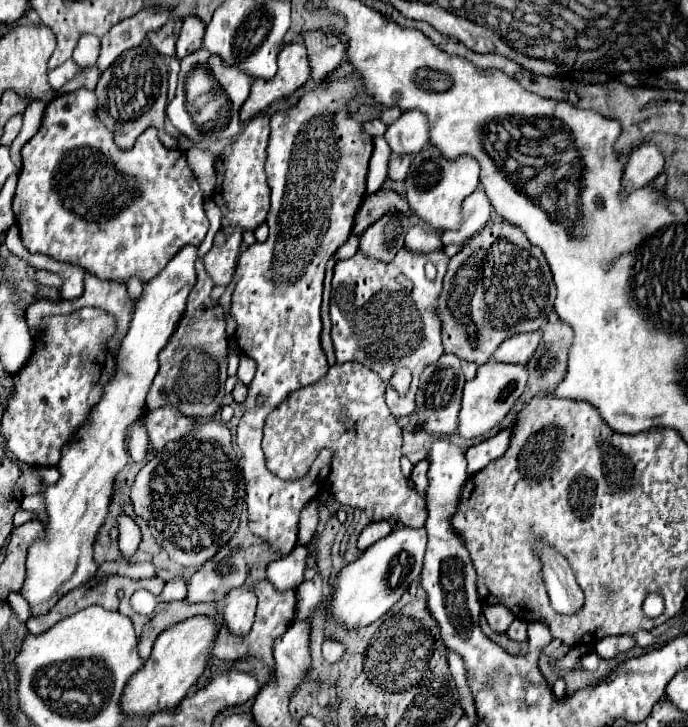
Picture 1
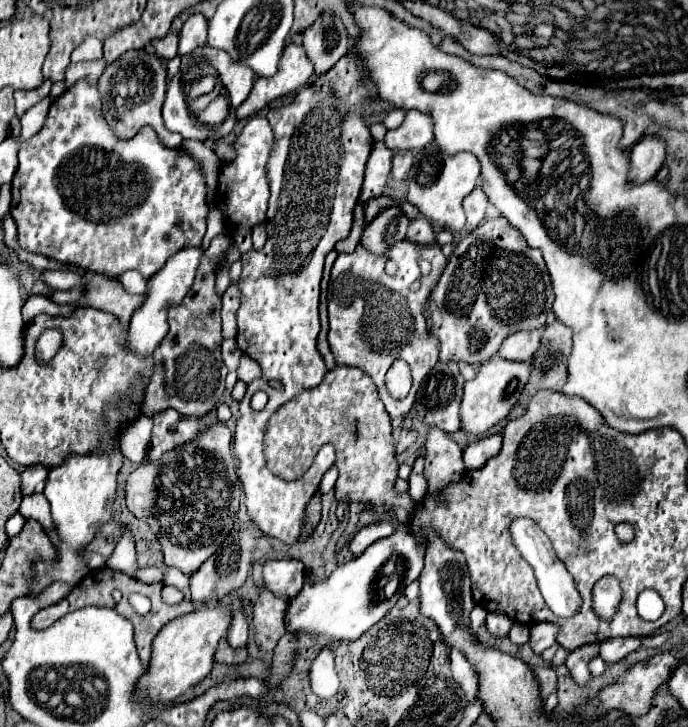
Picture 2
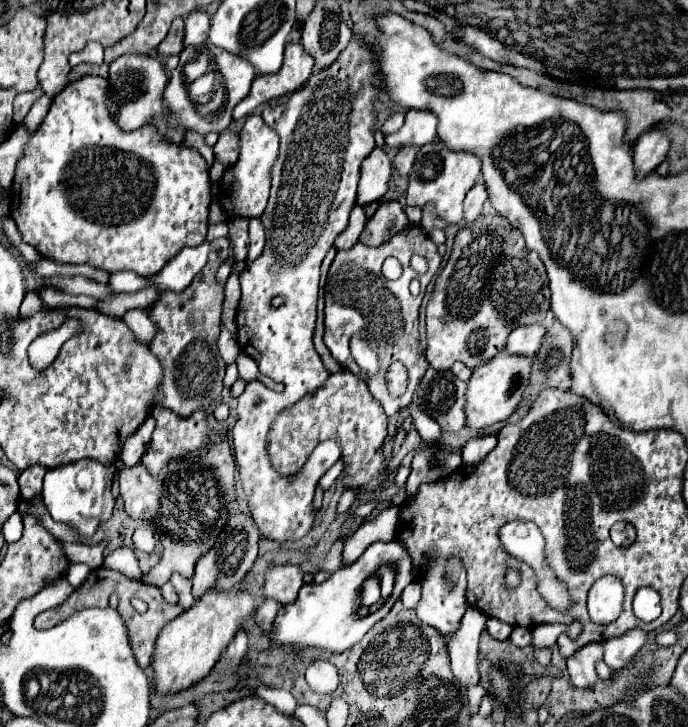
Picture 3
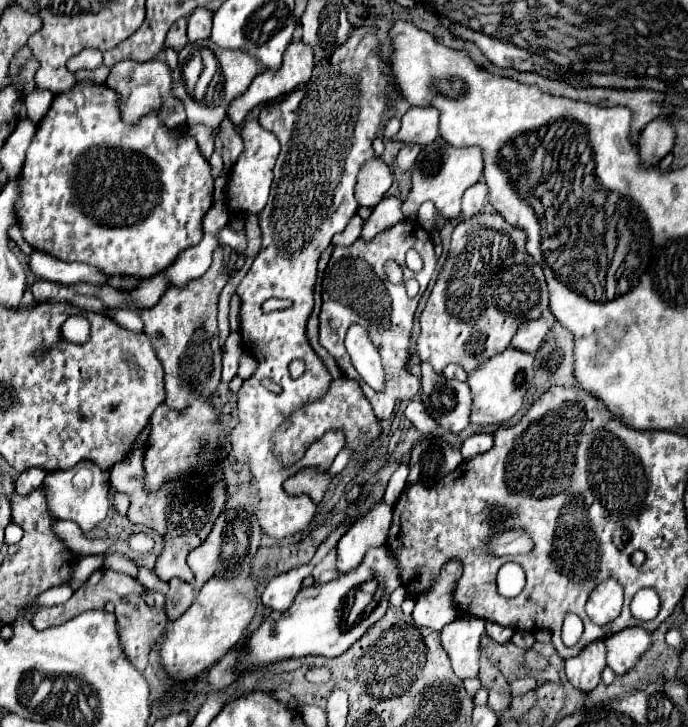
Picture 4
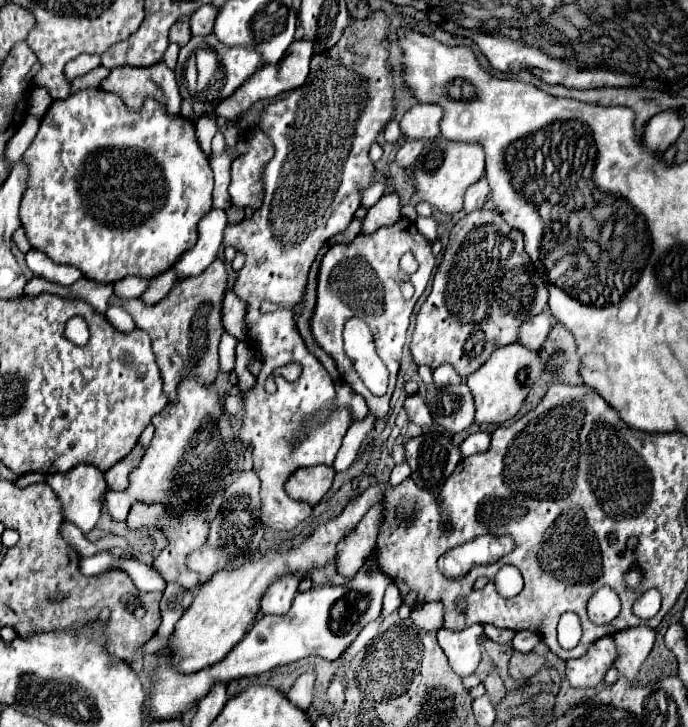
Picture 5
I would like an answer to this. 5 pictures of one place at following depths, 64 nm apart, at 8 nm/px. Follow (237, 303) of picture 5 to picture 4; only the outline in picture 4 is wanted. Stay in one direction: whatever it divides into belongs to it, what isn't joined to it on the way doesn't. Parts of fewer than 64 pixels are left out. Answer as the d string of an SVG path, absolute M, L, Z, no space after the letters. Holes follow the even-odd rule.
M236 294L230 298L228 320L230 320L230 330L232 332L240 332L240 298Z

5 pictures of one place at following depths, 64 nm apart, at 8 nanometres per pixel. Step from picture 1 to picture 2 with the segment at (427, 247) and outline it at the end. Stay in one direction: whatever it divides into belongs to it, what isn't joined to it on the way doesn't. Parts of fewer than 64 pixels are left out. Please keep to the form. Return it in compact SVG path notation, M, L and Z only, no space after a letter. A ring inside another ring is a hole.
M420 216L420 218L416 218L416 220L410 222L406 238L416 240L418 244L434 244L434 230L432 230L430 222Z

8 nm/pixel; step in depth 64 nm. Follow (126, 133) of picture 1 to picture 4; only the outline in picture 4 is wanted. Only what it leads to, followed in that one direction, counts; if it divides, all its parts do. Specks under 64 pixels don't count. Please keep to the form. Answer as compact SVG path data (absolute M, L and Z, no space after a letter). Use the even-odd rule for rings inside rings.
M124 60L120 64L114 64L110 70L110 76L106 78L106 86L116 90L122 100L122 112L126 122L136 122L140 116L148 114L150 110L164 112L164 122L168 122L168 128L184 128L186 126L186 112L184 106L174 100L172 94L172 70L162 60L152 60L148 64L136 64L132 60Z

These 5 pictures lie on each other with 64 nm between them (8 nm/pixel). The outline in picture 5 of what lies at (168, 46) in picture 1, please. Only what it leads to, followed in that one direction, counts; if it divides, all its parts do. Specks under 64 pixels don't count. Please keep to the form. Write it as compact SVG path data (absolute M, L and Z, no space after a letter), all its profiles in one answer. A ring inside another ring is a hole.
M182 16L174 26L172 26L172 32L170 32L170 40L184 46L188 40L192 38L192 32L190 32L190 16Z

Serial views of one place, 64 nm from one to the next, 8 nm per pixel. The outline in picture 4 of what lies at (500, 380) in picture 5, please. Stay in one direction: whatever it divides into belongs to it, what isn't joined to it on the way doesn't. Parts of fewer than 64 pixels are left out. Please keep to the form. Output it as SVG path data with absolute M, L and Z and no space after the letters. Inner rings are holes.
M516 348L492 356L476 372L468 374L468 386L472 390L472 422L474 424L504 424L508 422L524 402L524 396L534 378L534 356Z

